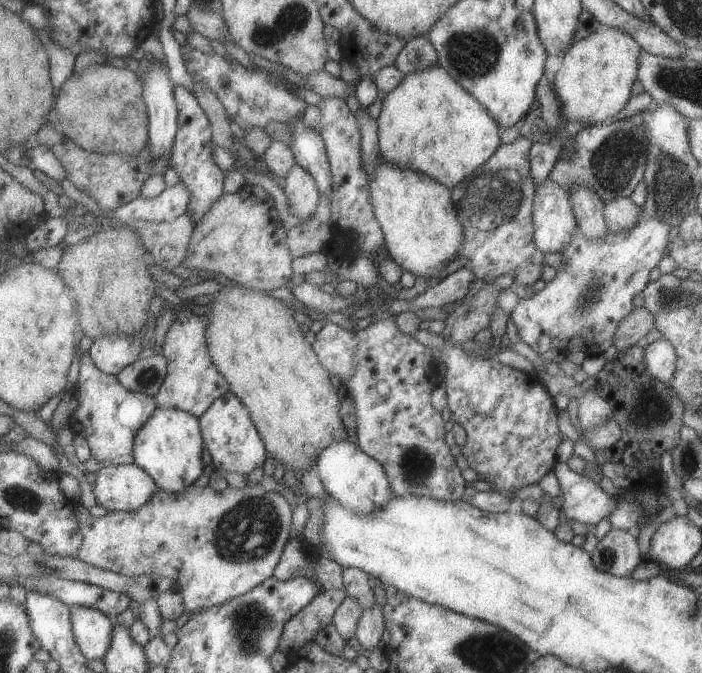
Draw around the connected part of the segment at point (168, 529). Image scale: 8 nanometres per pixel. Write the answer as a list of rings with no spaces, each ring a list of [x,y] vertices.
[[[282,479],[273,492],[265,492],[261,486],[228,486],[223,491],[215,491],[208,485],[204,488],[190,485],[177,493],[157,489],[138,510],[108,511],[103,517],[90,516],[77,504],[75,514],[82,542],[76,559],[125,577],[155,574],[169,578],[181,594],[185,615],[222,606],[272,577],[289,538],[291,508],[281,494],[286,489]]]

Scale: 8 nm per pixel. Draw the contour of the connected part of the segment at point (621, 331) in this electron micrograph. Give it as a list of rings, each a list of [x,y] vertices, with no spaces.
[[[634,308],[616,327],[612,344],[617,351],[625,351],[637,343],[654,328],[653,316],[644,308]]]

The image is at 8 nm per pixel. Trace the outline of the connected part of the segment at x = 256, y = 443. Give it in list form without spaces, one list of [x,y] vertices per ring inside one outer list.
[[[229,390],[201,414],[198,424],[202,446],[209,451],[211,465],[215,470],[247,476],[253,469],[264,464],[268,455],[263,442],[249,419],[248,411]]]

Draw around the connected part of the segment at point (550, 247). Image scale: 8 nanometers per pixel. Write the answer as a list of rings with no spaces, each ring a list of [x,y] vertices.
[[[549,179],[540,181],[535,185],[535,198],[533,199],[533,225],[535,246],[543,253],[560,252],[565,250],[565,246],[571,242],[570,238],[578,232],[577,220],[573,214],[568,198],[568,192],[563,190],[557,182]]]

